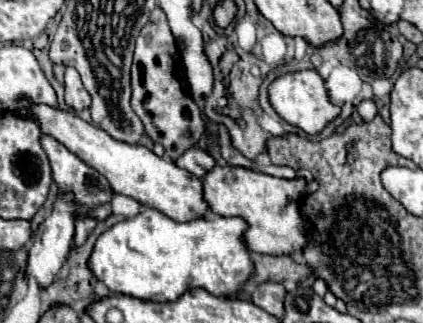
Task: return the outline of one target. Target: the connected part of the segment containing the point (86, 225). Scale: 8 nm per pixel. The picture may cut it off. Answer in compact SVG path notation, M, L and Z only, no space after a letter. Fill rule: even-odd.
M80 218L76 222L76 234L74 234L74 246L82 246L84 240L88 238L88 234L94 230L96 220L94 218Z

